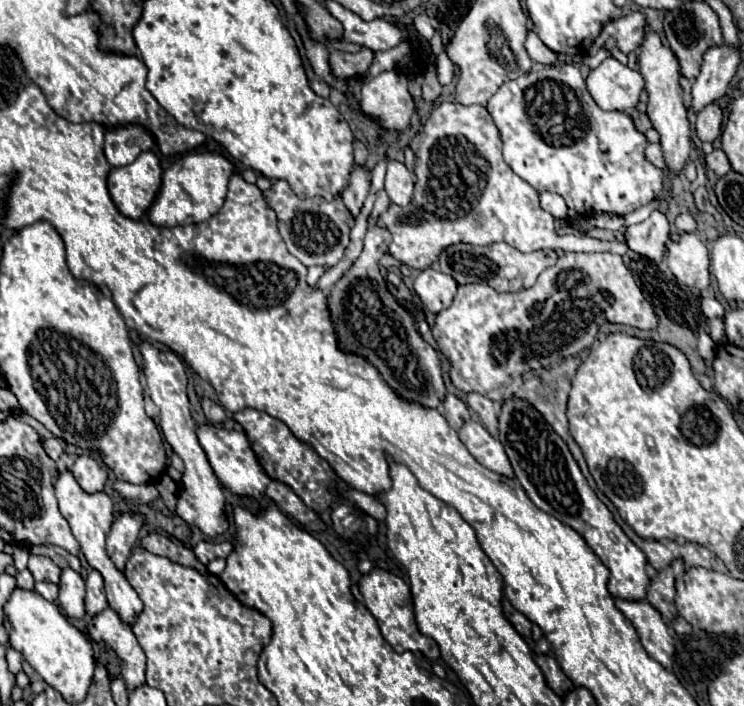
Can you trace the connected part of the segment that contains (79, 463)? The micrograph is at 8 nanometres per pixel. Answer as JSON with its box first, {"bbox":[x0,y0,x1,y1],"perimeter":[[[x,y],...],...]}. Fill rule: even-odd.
{"bbox":[73,454,107,492],"perimeter":[[[81,454],[73,464],[73,476],[85,492],[99,492],[107,482],[107,468],[89,454]]]}

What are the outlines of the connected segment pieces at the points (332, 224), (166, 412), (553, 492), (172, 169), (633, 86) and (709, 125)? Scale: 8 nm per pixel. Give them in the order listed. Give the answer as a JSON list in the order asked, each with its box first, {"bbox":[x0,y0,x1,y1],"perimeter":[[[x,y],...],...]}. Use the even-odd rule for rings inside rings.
[{"bbox":[263,180,353,268],"perimeter":[[[277,180],[273,182],[273,186],[263,192],[267,204],[277,212],[277,220],[279,220],[279,232],[287,244],[287,250],[305,266],[317,266],[323,264],[327,268],[335,266],[347,244],[349,244],[349,232],[353,226],[353,218],[349,218],[347,208],[343,208],[343,200],[341,196],[337,196],[331,202],[319,200],[319,198],[311,198],[311,200],[301,200],[299,196],[295,196],[295,192],[289,188],[287,182]]]},{"bbox":[137,340,227,536],"perimeter":[[[141,340],[137,344],[139,354],[143,358],[143,374],[149,386],[149,396],[151,400],[159,406],[159,426],[173,448],[173,452],[183,460],[185,472],[181,478],[181,488],[179,488],[179,500],[177,500],[177,514],[189,522],[199,526],[207,536],[221,534],[227,530],[227,522],[223,516],[223,506],[225,506],[225,496],[219,488],[219,480],[213,472],[213,468],[207,464],[207,456],[203,456],[203,450],[199,448],[199,442],[195,440],[195,422],[191,418],[189,410],[189,400],[185,394],[187,388],[187,376],[181,360],[177,354],[165,354],[151,346],[147,340]]]},{"bbox":[499,398,649,600],"perimeter":[[[509,398],[499,410],[499,442],[509,456],[517,482],[525,488],[531,502],[539,510],[555,516],[559,522],[575,528],[609,568],[609,592],[615,598],[619,596],[627,600],[643,600],[649,586],[645,554],[625,536],[619,524],[615,524],[613,514],[587,484],[567,444],[547,424],[543,414],[523,398]]]},{"bbox":[147,152,233,228],"perimeter":[[[215,152],[185,154],[165,170],[159,196],[155,198],[151,210],[147,212],[149,220],[157,226],[171,228],[171,226],[203,222],[215,216],[215,212],[219,212],[219,208],[225,202],[227,184],[231,176],[233,176],[233,164],[223,154],[215,154]]]},{"bbox":[587,58,645,112],"perimeter":[[[607,58],[601,62],[601,66],[597,66],[595,70],[591,70],[591,74],[587,76],[587,88],[589,94],[593,96],[593,100],[597,102],[597,106],[601,110],[619,110],[619,112],[627,112],[631,108],[637,106],[639,102],[639,94],[645,88],[643,76],[627,66],[623,66],[619,60],[615,58]]]},{"bbox":[697,104,723,142],"perimeter":[[[717,104],[705,106],[697,114],[697,136],[701,142],[713,142],[721,134],[723,124],[723,110]]]}]

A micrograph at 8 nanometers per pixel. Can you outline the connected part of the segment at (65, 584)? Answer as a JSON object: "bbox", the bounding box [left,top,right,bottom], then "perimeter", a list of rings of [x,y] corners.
{"bbox":[59,568,85,618],"perimeter":[[[65,568],[59,582],[59,604],[67,618],[85,618],[85,580],[81,574]]]}

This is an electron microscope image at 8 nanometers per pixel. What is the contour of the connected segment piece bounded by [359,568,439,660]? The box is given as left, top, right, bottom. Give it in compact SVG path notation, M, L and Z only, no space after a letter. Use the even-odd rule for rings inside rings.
M373 570L371 574L365 574L359 582L359 590L363 594L363 600L365 600L365 606L369 608L369 612L375 616L379 628L383 628L383 638L391 644L391 648L395 652L421 652L425 658L429 660L437 660L439 658L439 646L433 638L429 636L423 636L419 630L417 630L417 624L415 624L415 614L413 614L413 606L411 606L411 590L407 586L407 582L391 572L385 572L385 570Z

